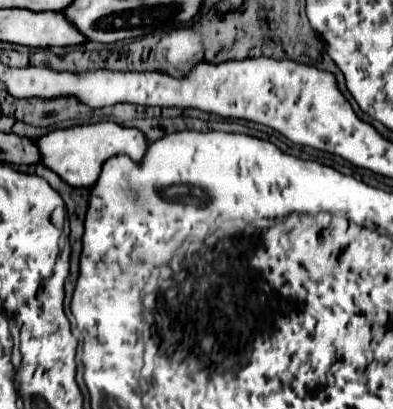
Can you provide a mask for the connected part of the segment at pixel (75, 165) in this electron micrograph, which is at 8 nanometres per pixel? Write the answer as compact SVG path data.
M112 121L96 123L96 125L78 125L72 129L58 129L42 139L36 141L40 153L44 155L44 165L50 167L54 173L58 173L68 185L72 187L92 187L100 175L100 169L104 165L104 159L112 155L128 155L136 161L142 159L148 141L138 129L128 129L122 125L116 125Z

